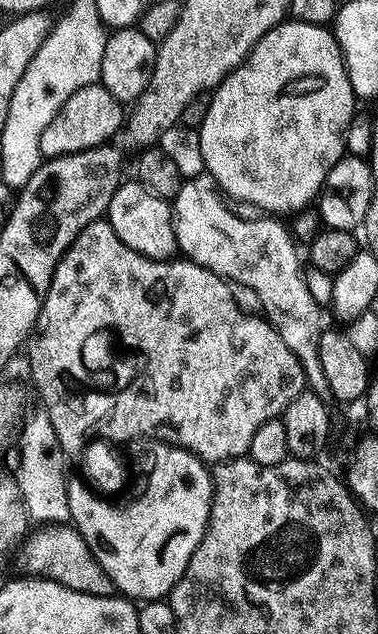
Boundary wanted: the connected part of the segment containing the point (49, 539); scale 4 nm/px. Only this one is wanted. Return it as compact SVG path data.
M51 524L31 531L21 541L17 549L18 568L23 577L54 580L57 584L68 586L77 592L92 594L93 596L112 596L116 589L112 578L104 574L104 566L96 562L92 550L88 550L88 542L84 542L82 535L73 526L66 524Z

